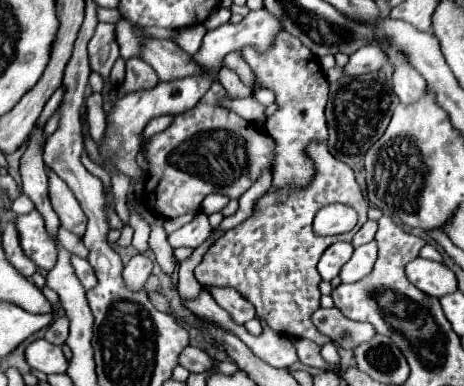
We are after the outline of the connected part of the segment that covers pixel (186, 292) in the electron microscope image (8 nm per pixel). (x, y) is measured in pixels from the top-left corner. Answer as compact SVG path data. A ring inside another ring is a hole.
M218 230L218 232L214 232L212 238L208 238L202 246L198 246L198 248L192 252L190 258L186 258L184 262L180 262L180 268L178 268L178 274L180 274L180 280L178 280L178 292L180 292L180 296L182 296L184 302L198 298L202 286L200 286L198 280L194 278L194 268L200 264L200 260L202 260L204 254L208 252L208 248L210 248L220 236L224 236L224 232L226 232L226 230Z

